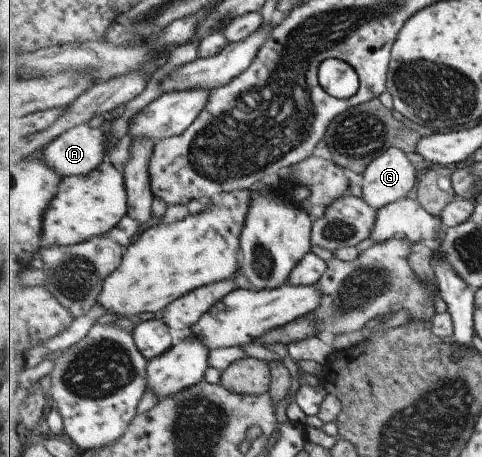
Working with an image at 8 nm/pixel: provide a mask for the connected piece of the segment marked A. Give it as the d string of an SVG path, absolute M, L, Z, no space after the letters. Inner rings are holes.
M78 125L52 141L40 156L63 178L87 175L107 161L105 135L109 140L109 132L104 125L97 129Z

